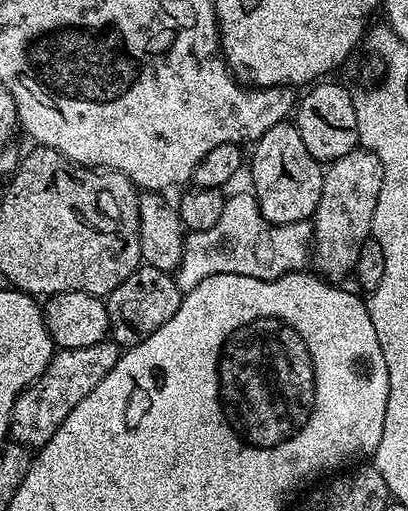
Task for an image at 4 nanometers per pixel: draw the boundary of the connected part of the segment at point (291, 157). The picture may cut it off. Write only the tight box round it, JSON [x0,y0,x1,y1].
[248,121,324,225]

